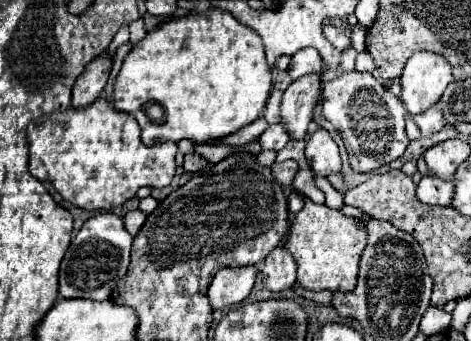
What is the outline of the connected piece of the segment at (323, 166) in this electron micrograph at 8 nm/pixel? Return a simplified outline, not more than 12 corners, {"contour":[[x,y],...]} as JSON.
{"contour":[[318,129],[306,145],[316,175],[340,173],[338,145]]}

